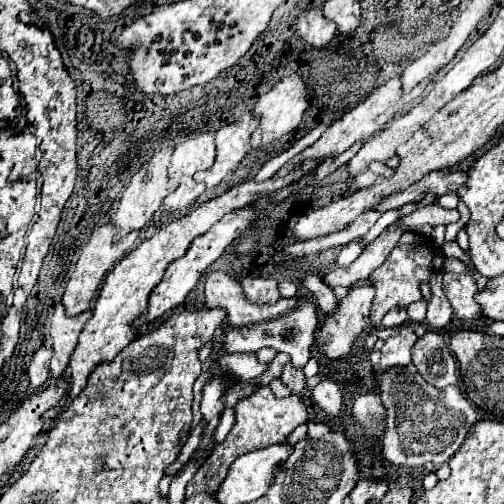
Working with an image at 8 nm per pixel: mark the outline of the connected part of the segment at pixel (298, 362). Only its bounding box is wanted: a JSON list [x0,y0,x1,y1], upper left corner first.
[224,300,318,366]

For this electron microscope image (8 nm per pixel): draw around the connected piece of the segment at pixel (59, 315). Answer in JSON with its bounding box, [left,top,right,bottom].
[50,304,92,380]

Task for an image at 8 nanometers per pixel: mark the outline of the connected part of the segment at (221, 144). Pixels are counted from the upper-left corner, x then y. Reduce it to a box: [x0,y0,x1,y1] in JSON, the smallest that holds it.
[205,114,256,188]

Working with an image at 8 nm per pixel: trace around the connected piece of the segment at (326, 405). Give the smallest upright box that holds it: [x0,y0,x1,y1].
[312,376,342,416]

